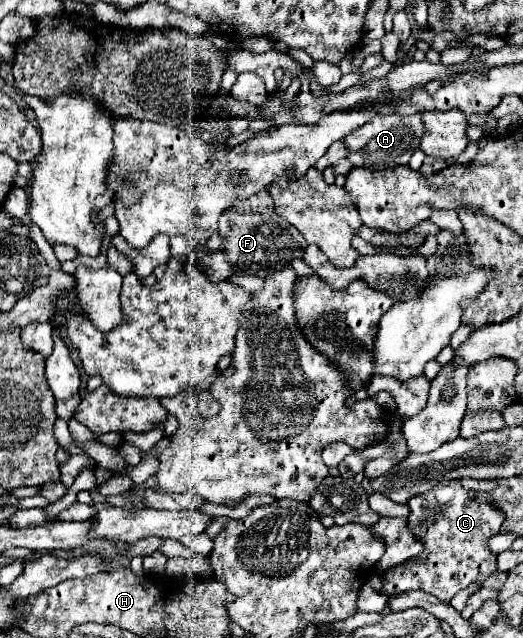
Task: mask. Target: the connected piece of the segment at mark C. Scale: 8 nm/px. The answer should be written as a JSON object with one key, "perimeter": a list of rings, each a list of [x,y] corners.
{"perimeter":[[[456,480],[434,486],[428,490],[428,494],[410,498],[408,506],[412,508],[408,516],[408,528],[416,538],[422,540],[424,552],[392,570],[386,570],[382,592],[392,596],[396,592],[422,590],[440,598],[442,602],[450,602],[460,590],[474,582],[482,584],[492,572],[496,572],[496,554],[490,552],[488,540],[500,532],[504,522],[502,510],[484,502],[476,502],[472,490],[462,488]]]}

